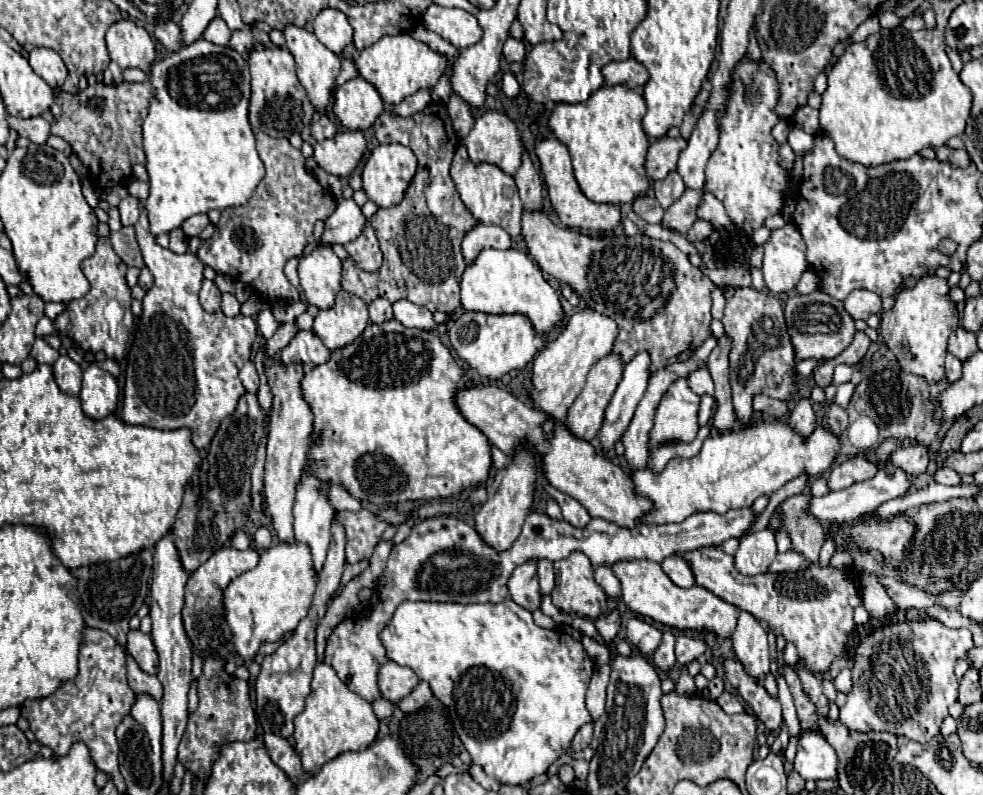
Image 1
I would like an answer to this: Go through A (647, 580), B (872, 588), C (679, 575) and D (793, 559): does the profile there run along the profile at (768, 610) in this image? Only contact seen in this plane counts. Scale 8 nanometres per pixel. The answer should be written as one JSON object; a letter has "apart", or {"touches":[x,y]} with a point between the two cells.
{"A":{"touches":[718,596]},"B":{"touches":[860,591]},"C":{"touches":[690,566]},"D":{"touches":[785,572]}}

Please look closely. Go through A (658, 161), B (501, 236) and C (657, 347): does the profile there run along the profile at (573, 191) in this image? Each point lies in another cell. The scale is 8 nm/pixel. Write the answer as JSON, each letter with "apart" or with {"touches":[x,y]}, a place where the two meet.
{"A":"apart","B":"apart","C":{"touches":[575,229]}}

